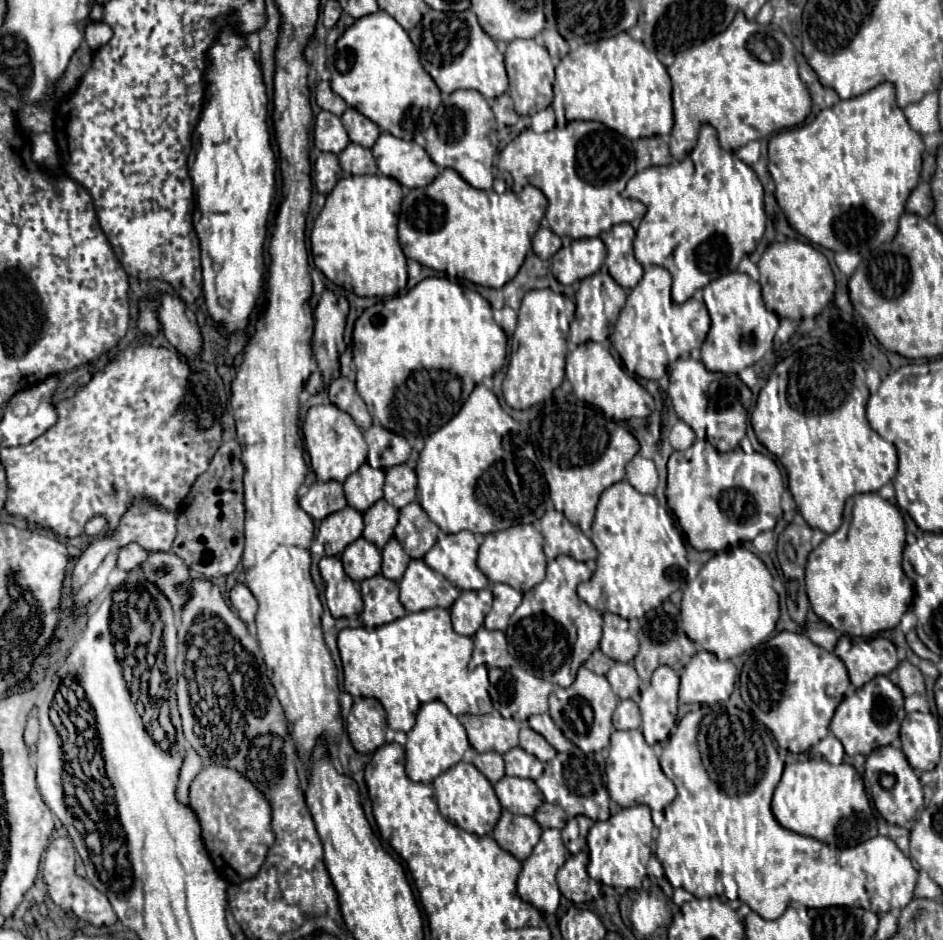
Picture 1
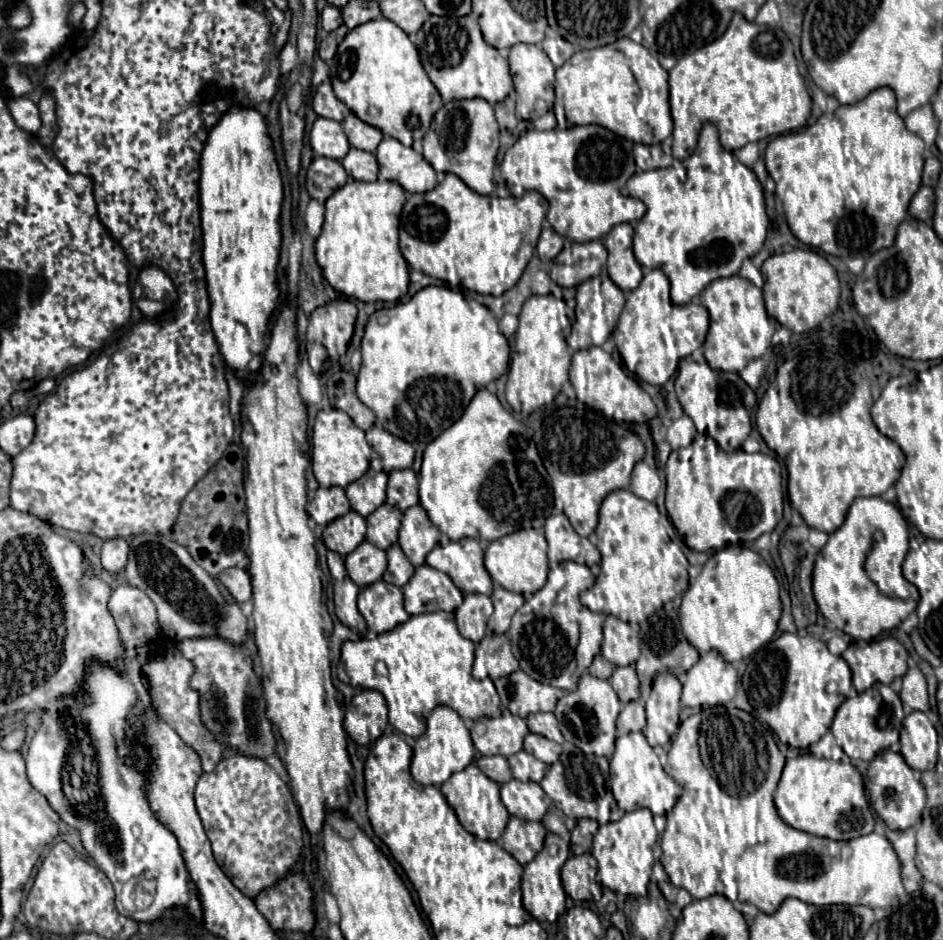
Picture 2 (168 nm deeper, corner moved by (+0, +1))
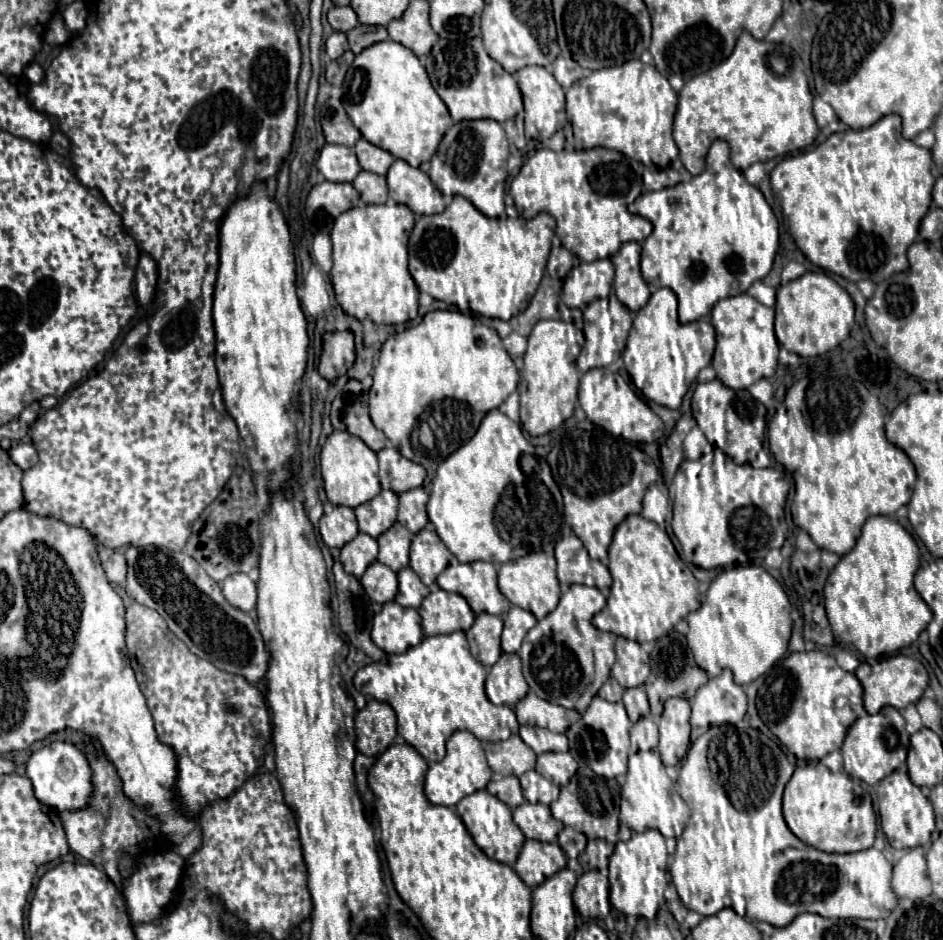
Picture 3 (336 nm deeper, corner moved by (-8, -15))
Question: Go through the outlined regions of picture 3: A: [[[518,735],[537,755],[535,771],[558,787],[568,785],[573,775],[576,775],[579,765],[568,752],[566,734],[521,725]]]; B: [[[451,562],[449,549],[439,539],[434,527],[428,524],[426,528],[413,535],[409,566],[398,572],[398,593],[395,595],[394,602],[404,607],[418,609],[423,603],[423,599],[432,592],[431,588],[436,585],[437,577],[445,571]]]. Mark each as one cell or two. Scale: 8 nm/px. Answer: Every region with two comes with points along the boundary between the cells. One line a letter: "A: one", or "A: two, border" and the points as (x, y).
A: two, border (567, 752), (545, 751), (537, 755)
B: two, border (409, 565), (414, 573), (430, 588)

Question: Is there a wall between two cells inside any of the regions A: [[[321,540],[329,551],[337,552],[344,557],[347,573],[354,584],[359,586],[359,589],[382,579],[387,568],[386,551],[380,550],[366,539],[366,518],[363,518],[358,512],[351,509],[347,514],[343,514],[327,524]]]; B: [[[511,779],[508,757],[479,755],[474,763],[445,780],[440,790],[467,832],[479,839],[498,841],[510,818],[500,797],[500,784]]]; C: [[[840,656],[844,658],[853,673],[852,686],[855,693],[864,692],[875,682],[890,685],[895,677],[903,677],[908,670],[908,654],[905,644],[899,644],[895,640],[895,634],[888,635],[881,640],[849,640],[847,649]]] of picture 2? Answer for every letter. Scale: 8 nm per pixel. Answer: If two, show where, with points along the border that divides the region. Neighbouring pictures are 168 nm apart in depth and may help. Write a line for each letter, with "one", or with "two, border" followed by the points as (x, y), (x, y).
A: two, border (365, 538), (354, 548), (343, 556)
B: two, border (475, 762), (486, 775), (499, 784)
C: one

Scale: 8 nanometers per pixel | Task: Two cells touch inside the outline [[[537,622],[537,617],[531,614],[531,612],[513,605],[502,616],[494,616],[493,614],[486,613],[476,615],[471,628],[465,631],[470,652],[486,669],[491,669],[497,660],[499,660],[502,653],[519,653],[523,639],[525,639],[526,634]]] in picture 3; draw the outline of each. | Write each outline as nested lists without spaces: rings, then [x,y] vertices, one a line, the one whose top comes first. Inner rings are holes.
[[[517,606],[502,614],[504,627],[501,636],[502,653],[519,653],[526,634],[537,624],[537,617]]]
[[[483,613],[476,615],[471,628],[465,631],[471,654],[486,669],[491,669],[502,654],[503,627],[501,616]]]

